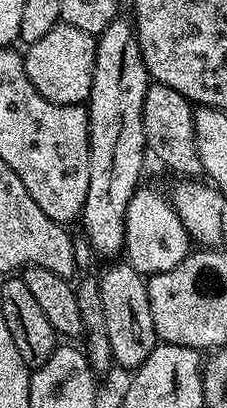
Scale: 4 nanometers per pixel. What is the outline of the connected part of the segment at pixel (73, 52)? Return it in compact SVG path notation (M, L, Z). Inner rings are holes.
M60 22L45 38L26 45L22 53L25 74L29 74L29 82L33 82L37 94L54 104L86 105L93 86L96 43L92 33Z

